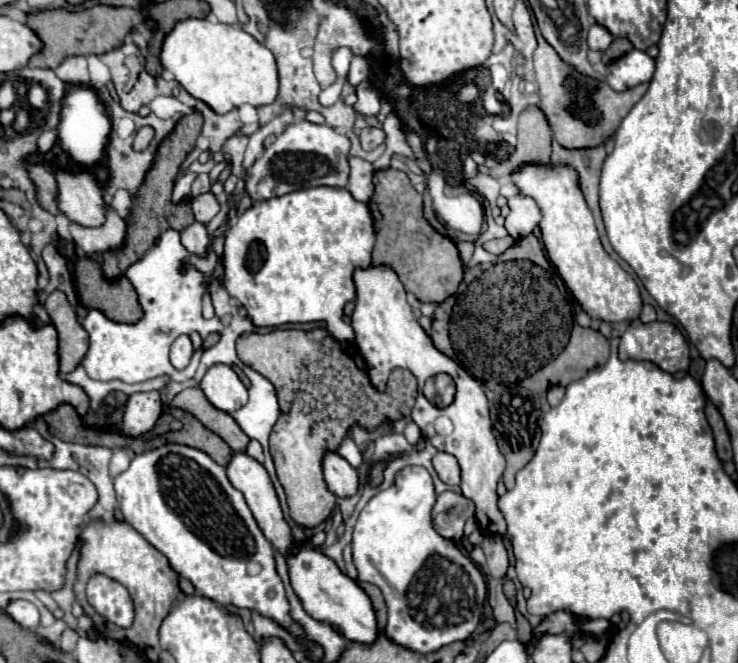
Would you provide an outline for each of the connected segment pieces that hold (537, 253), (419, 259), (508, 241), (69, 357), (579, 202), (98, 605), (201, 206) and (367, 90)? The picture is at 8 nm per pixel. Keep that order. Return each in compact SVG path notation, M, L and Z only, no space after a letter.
M534 234L518 240L518 242L506 252L504 258L506 258L506 260L530 260L530 262L542 266L544 270L550 270L550 262L548 262L548 258L546 258L546 254L544 254L544 248L542 248L540 240L538 240Z
M396 168L378 170L374 174L376 190L370 200L370 212L376 226L376 246L372 264L388 264L400 276L408 292L420 302L444 302L458 290L464 268L456 250L456 244L438 234L422 214L422 196L412 188L406 172Z
M506 236L506 238L500 238L500 240L490 240L490 242L486 242L484 248L486 248L488 252L500 256L500 254L504 254L512 244L514 244L514 240L512 240L510 236Z
M52 292L44 300L44 308L48 310L54 328L58 330L58 342L60 342L60 374L72 372L76 366L80 366L82 356L86 356L88 348L88 336L82 324L76 318L74 308L66 300L64 292Z
M524 166L520 172L512 174L512 180L522 194L534 198L542 210L542 240L550 262L558 268L568 290L574 294L582 310L594 318L608 324L638 320L642 312L642 298L634 278L624 272L618 262L614 262L602 248L592 212L578 188L578 176L574 168L562 166Z
M92 576L86 594L88 602L96 608L96 612L106 616L116 626L128 628L132 624L134 620L132 598L128 596L128 590L120 582L108 576Z
M206 192L206 194L200 194L192 200L192 212L194 212L194 218L196 222L210 222L220 210L220 202L216 200L216 196L212 192Z
M368 82L360 84L356 88L356 94L358 94L358 102L354 104L354 112L356 116L364 118L364 116L376 116L378 110L380 110L380 98L378 94L370 88Z

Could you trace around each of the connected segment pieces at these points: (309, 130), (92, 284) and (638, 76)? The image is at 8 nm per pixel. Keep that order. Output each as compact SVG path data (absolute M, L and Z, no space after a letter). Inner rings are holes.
M306 120L288 126L246 172L246 194L252 200L270 200L294 190L314 186L348 186L348 150L350 140L330 126L310 124ZM290 170L290 172L288 172Z
M92 258L76 260L74 262L74 274L76 274L76 286L78 286L80 302L86 308L98 308L100 312L104 312L104 316L110 316L110 320L118 320L120 324L134 324L134 320L142 318L142 306L138 304L136 292L126 278L120 278L120 280L114 280L114 282L106 280L102 276L100 264Z
M630 50L622 58L610 62L604 68L604 78L612 90L626 90L636 86L640 80L650 80L654 74L654 60L640 50Z

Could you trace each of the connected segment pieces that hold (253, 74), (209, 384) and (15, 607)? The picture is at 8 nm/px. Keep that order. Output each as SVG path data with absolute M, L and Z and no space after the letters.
M198 18L182 20L166 36L160 60L162 60L164 70L172 72L176 82L180 82L190 96L206 102L216 114L226 114L232 108L240 108L242 104L260 108L260 106L272 104L278 98L280 80L278 80L278 68L276 68L274 54L264 44L260 44L254 36L250 36L248 32L232 24L210 22L206 18L204 20L198 20Z
M224 364L212 366L200 384L206 398L222 412L234 414L248 400L248 390L240 382L238 374Z
M14 600L10 602L4 612L14 620L18 622L22 628L28 628L28 630L34 630L38 626L38 608L32 604L32 602L26 602L26 600Z

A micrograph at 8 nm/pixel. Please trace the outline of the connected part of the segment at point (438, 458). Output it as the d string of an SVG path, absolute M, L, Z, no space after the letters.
M436 452L436 456L432 458L432 464L434 464L434 470L438 472L442 482L460 484L460 468L458 468L458 462L452 454Z

